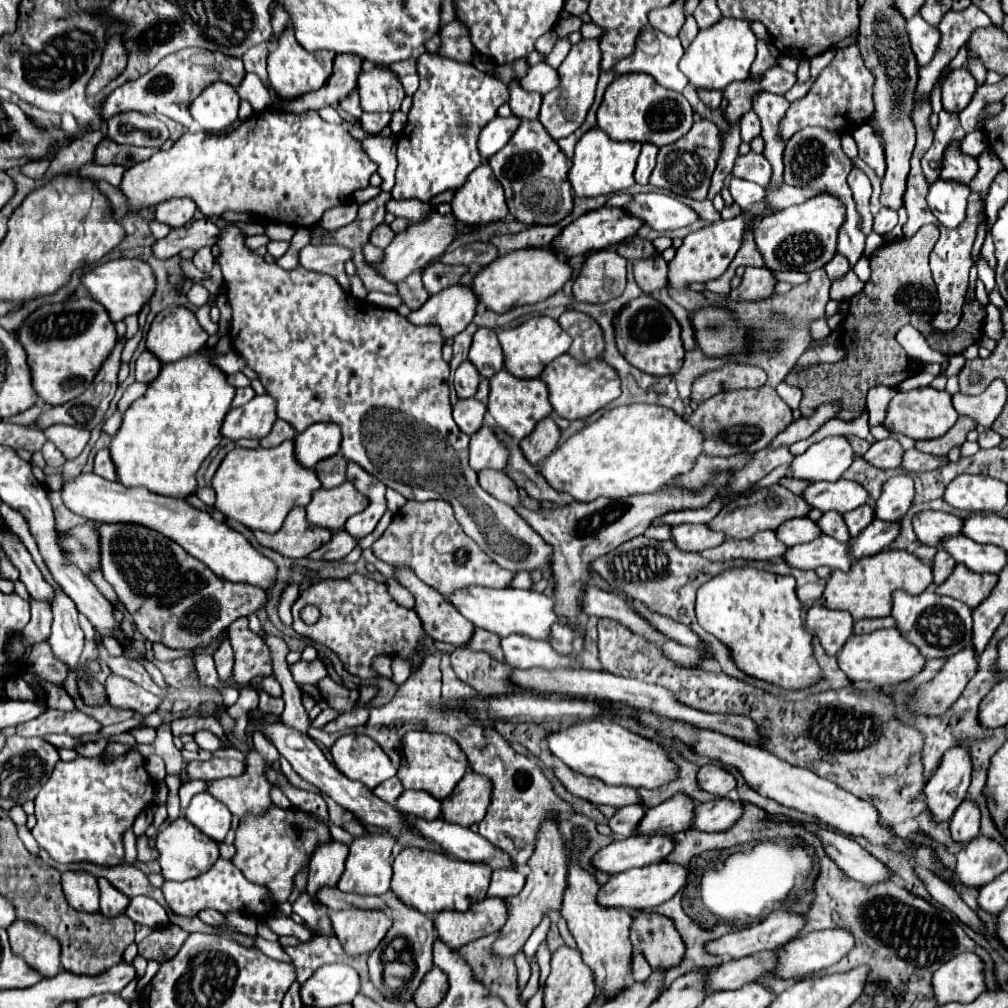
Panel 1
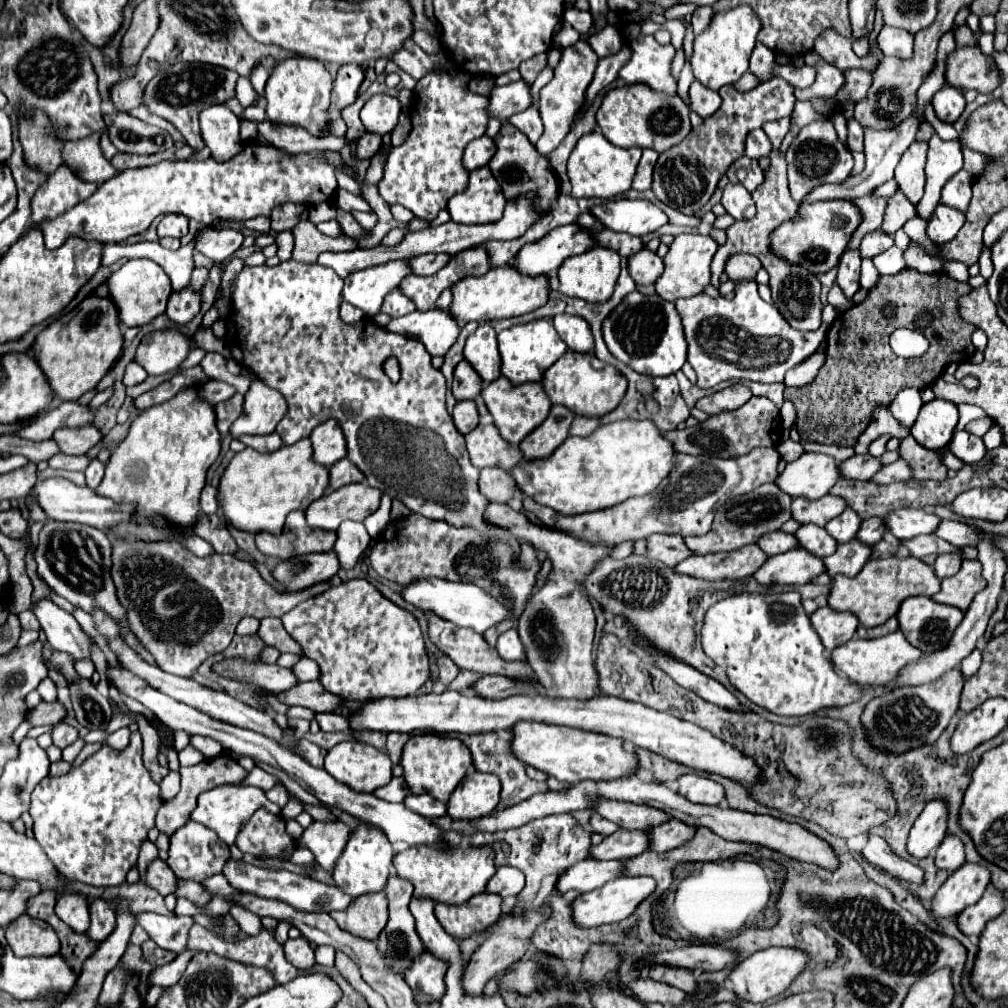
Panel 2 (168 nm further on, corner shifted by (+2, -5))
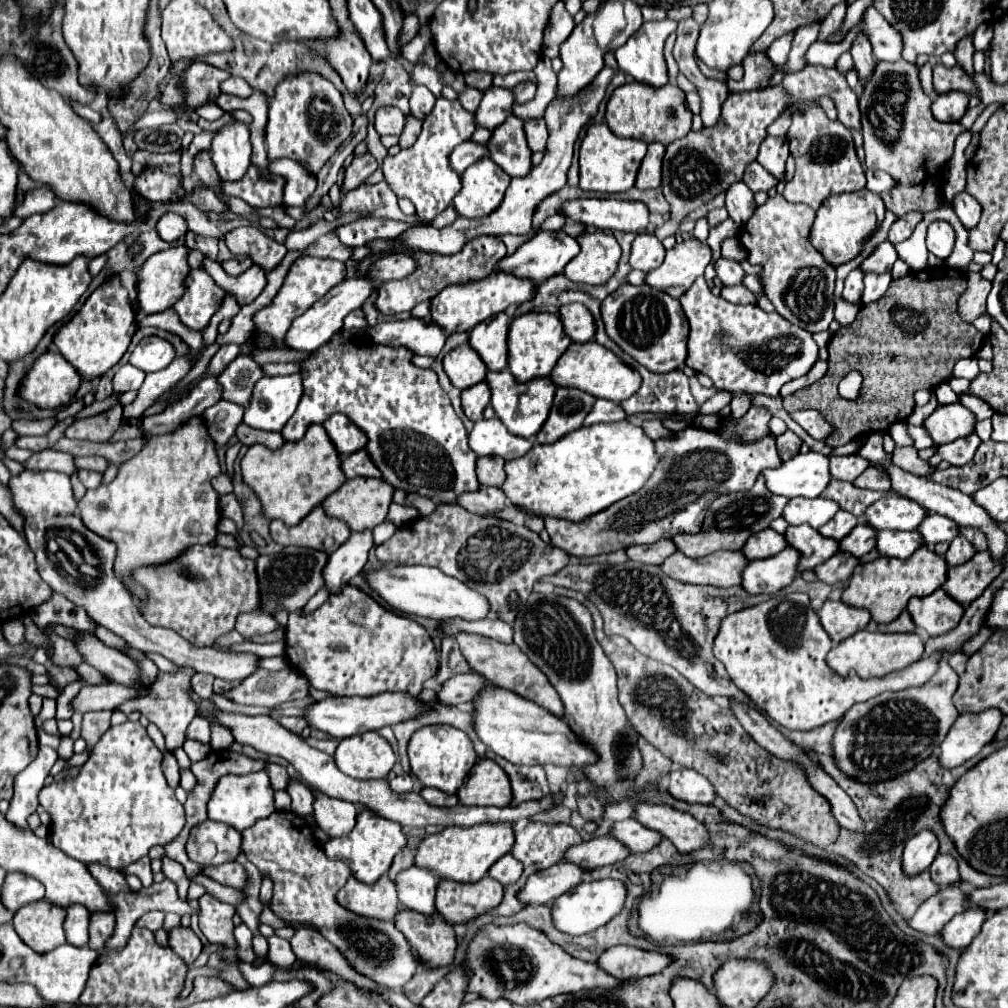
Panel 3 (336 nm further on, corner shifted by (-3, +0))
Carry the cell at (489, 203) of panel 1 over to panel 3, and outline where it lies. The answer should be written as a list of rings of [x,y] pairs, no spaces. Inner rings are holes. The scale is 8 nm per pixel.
[[[481,158],[469,166],[463,174],[463,188],[453,198],[453,206],[459,216],[483,218],[495,212],[505,196],[511,178],[489,158]]]

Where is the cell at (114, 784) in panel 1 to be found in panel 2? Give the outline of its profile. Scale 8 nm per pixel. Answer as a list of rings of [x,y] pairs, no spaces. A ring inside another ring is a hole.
[[[138,731],[130,735],[126,749],[116,751],[106,743],[90,755],[80,767],[70,769],[62,777],[46,777],[32,791],[30,815],[34,819],[34,837],[56,863],[56,869],[62,875],[68,875],[72,881],[88,883],[94,887],[112,887],[126,881],[126,873],[136,865],[140,845],[148,839],[148,831],[154,829],[156,813],[162,805],[160,787],[152,781],[150,773],[142,763],[142,737]]]

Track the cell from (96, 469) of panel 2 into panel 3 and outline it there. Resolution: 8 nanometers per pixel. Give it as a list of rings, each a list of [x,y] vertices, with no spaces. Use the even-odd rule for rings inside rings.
[[[79,470],[79,478],[81,478],[85,488],[97,488],[97,486],[101,486],[103,474],[97,474],[97,472],[91,472],[91,470]]]

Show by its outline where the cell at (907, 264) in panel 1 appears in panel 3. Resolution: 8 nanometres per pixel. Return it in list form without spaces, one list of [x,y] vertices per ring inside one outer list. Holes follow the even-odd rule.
[[[937,266],[937,268],[925,268],[921,272],[911,272],[905,278],[893,280],[889,290],[871,304],[863,304],[863,308],[857,314],[857,322],[853,326],[841,326],[839,332],[829,342],[829,370],[827,374],[807,386],[801,388],[789,396],[783,398],[783,406],[787,412],[797,410],[817,410],[827,418],[827,422],[835,428],[835,436],[825,438],[825,444],[837,448],[847,444],[849,440],[871,434],[871,432],[885,432],[891,428],[893,422],[903,422],[913,412],[913,394],[917,390],[927,390],[937,386],[941,380],[951,376],[951,370],[957,360],[961,358],[973,358],[979,352],[979,342],[983,342],[983,334],[973,326],[959,318],[957,314],[957,298],[965,292],[967,278],[965,272],[949,268],[949,266]],[[851,370],[859,370],[863,376],[861,394],[855,400],[841,398],[837,392],[837,386],[845,374]]]

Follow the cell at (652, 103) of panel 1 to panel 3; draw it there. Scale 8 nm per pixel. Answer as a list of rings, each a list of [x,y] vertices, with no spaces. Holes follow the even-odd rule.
[[[639,82],[623,84],[613,90],[607,102],[607,112],[605,112],[605,122],[615,136],[637,138],[647,144],[661,142],[665,146],[677,138],[683,138],[691,130],[691,118],[693,118],[693,112],[687,106],[683,90],[673,84],[667,84],[659,90]]]

